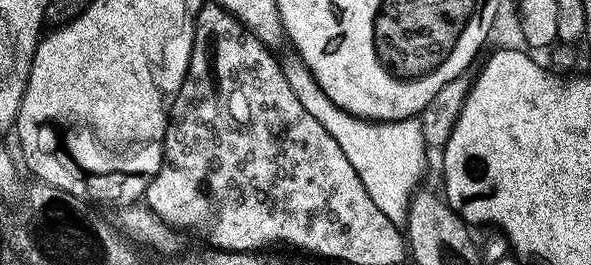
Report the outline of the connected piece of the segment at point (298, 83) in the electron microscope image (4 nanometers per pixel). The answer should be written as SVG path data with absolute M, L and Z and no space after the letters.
M291 54L288 60L282 61L282 65L289 90L297 94L297 102L301 102L301 106L305 106L305 110L309 110L309 114L313 114L321 126L325 126L333 142L341 146L341 154L345 154L345 158L349 158L349 166L357 170L357 178L361 178L369 198L377 202L377 210L381 210L385 218L402 225L407 219L407 207L411 205L411 198L420 187L419 179L427 168L429 149L419 120L412 118L376 122L365 120L362 116L353 116L344 108L337 107L323 93L309 66L305 66L298 55Z

